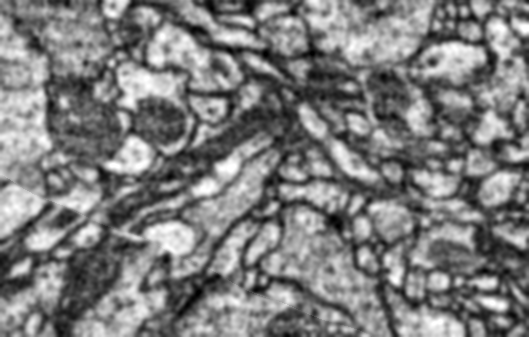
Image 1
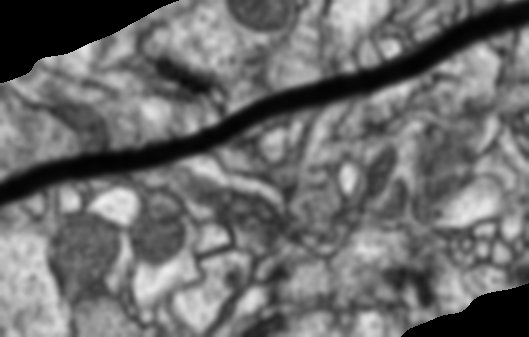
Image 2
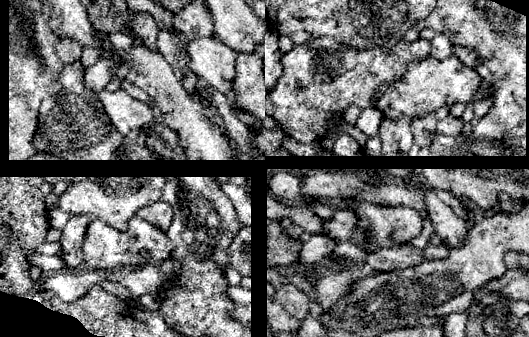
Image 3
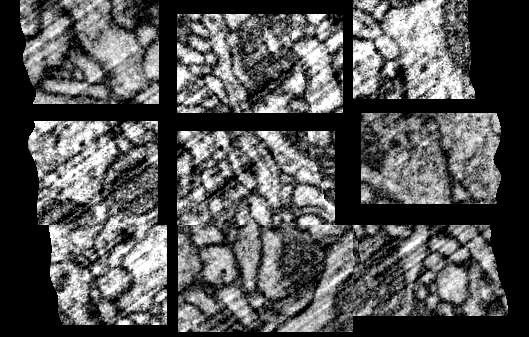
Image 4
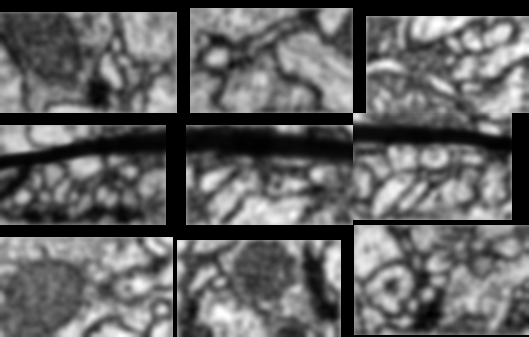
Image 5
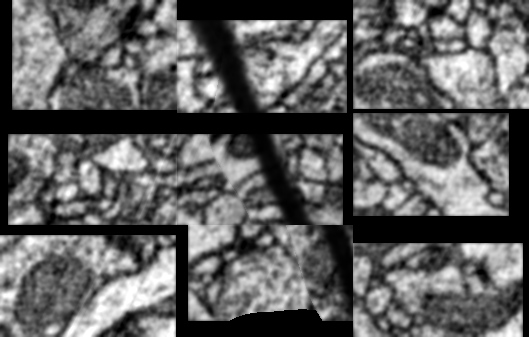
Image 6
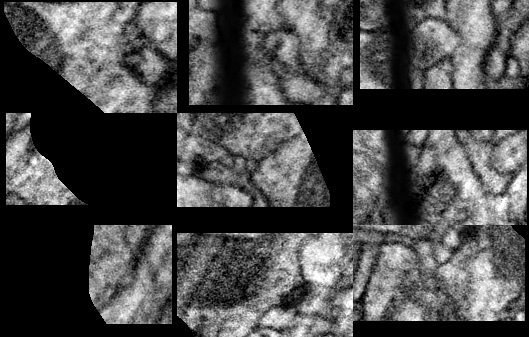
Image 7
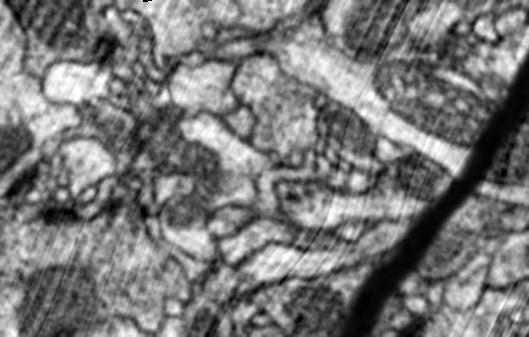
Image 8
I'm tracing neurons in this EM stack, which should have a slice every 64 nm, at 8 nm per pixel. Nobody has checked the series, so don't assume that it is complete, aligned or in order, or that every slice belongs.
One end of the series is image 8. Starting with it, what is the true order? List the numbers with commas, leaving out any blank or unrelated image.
8, 5, 7, 4, 6, 3, 2, 1

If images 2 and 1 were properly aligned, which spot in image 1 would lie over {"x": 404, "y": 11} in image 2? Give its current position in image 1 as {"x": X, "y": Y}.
{"x": 465, "y": 311}

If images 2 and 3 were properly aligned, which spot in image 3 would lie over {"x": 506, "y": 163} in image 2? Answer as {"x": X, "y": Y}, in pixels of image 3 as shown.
{"x": 444, "y": 336}

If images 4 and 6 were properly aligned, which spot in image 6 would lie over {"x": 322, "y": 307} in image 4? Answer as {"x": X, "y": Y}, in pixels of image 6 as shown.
{"x": 391, "y": 146}

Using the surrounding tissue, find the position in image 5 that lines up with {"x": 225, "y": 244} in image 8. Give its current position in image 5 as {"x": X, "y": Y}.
{"x": 212, "y": 206}

